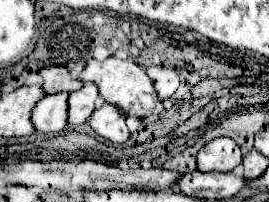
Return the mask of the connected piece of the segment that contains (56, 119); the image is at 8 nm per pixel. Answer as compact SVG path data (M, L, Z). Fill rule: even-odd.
M67 92L43 96L31 112L33 128L41 134L57 134L67 128Z

